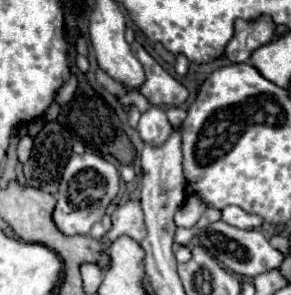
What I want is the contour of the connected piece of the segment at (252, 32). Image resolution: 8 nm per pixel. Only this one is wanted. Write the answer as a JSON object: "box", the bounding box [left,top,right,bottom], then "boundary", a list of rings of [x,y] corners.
{"box":[226,17,274,63],"boundary":[[[268,17],[258,21],[236,21],[236,33],[226,47],[226,57],[234,63],[244,63],[254,49],[266,45],[274,35],[274,23]]]}

